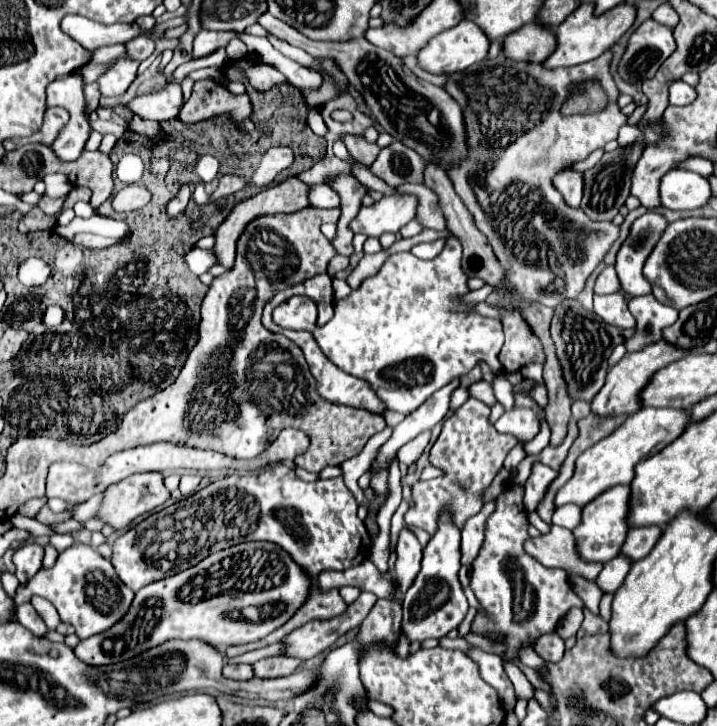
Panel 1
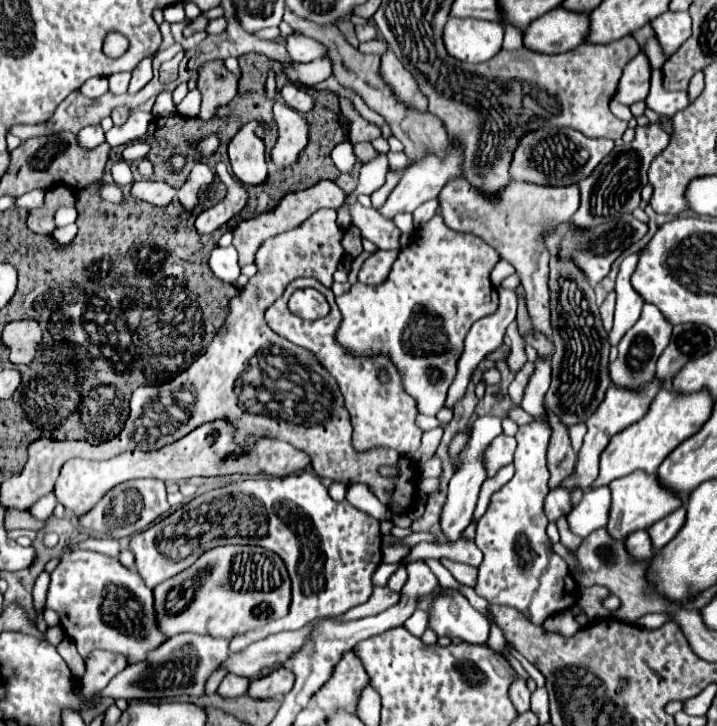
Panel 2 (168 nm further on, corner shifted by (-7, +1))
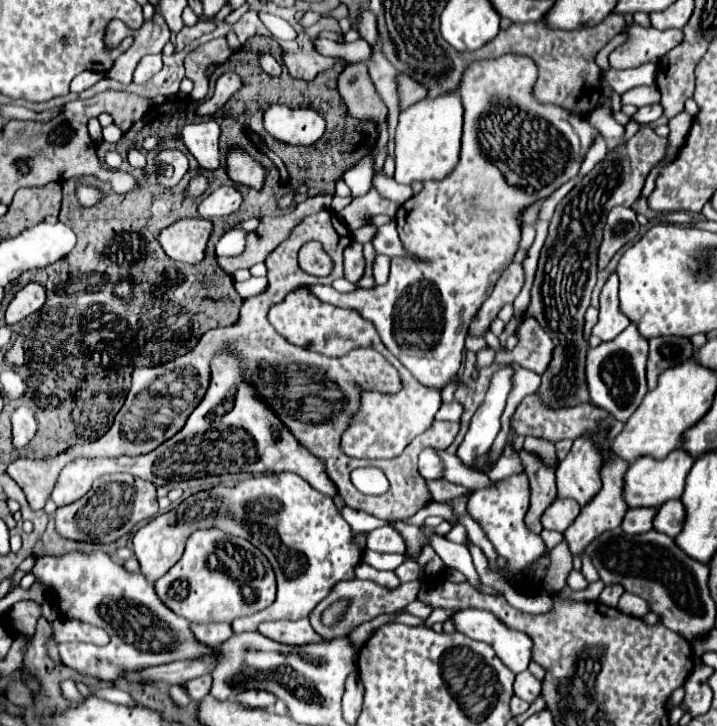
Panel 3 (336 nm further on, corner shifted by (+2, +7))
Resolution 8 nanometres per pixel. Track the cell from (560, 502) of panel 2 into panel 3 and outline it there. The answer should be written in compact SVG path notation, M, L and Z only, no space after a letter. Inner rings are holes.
M556 498L556 502L552 502L552 506L548 506L548 510L544 510L542 526L546 530L564 532L564 530L568 530L568 526L572 526L572 522L576 520L578 514L580 514L580 506L576 506L576 502L564 502L564 500Z

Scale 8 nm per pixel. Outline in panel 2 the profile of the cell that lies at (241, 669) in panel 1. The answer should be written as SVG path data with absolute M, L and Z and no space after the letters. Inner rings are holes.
M225 676L217 688L217 694L223 698L237 698L245 694L249 688L249 678L241 680L241 676Z

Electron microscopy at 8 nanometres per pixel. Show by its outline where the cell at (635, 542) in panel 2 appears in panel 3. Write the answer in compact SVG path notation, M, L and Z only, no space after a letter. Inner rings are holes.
M636 508L628 510L624 516L624 522L620 524L626 534L644 534L652 530L652 518L656 514L656 508Z

